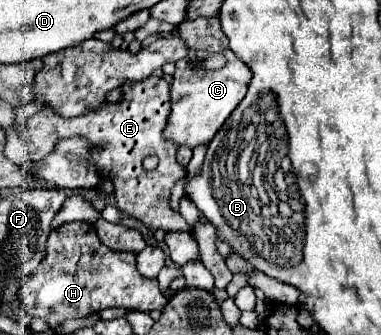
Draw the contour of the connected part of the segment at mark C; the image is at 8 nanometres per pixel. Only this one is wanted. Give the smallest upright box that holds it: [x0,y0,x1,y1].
[163,17,251,149]

